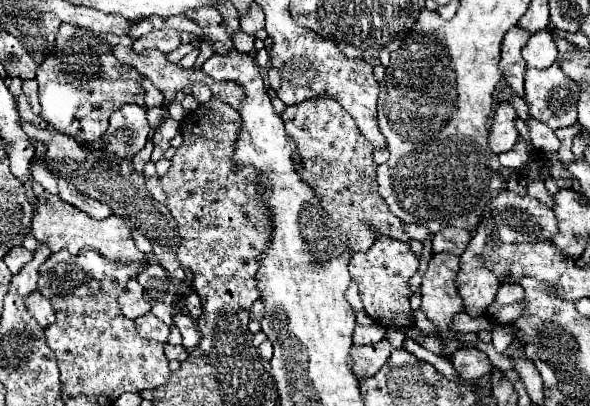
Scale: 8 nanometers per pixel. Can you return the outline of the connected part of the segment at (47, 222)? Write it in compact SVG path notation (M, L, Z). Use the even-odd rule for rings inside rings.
M42 192L38 196L38 210L32 218L32 234L38 242L44 242L50 246L52 252L58 252L62 248L68 248L70 254L78 254L82 248L92 248L100 252L104 258L108 258L112 264L130 264L130 262L140 262L144 268L148 266L146 254L140 252L134 246L134 240L130 236L130 226L116 214L96 220L88 216L86 212L66 204L60 200L60 196L52 196L50 192Z

